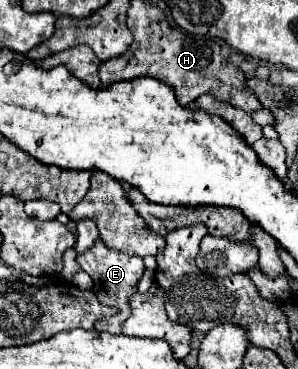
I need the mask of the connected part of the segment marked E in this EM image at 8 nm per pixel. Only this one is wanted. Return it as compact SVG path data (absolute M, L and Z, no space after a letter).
M97 240L95 246L93 246L89 252L77 256L77 262L79 262L79 266L93 278L93 282L95 282L93 288L95 288L95 292L97 292L97 300L99 300L99 302L109 302L111 306L121 308L119 314L115 314L115 316L111 316L111 318L99 320L99 322L95 324L95 330L103 330L103 332L111 332L111 334L121 334L123 320L131 314L129 298L137 292L137 282L139 282L141 274L145 272L143 260L137 258L137 256L127 256L127 254L123 254L123 252L115 252L115 250L107 248L101 240Z

